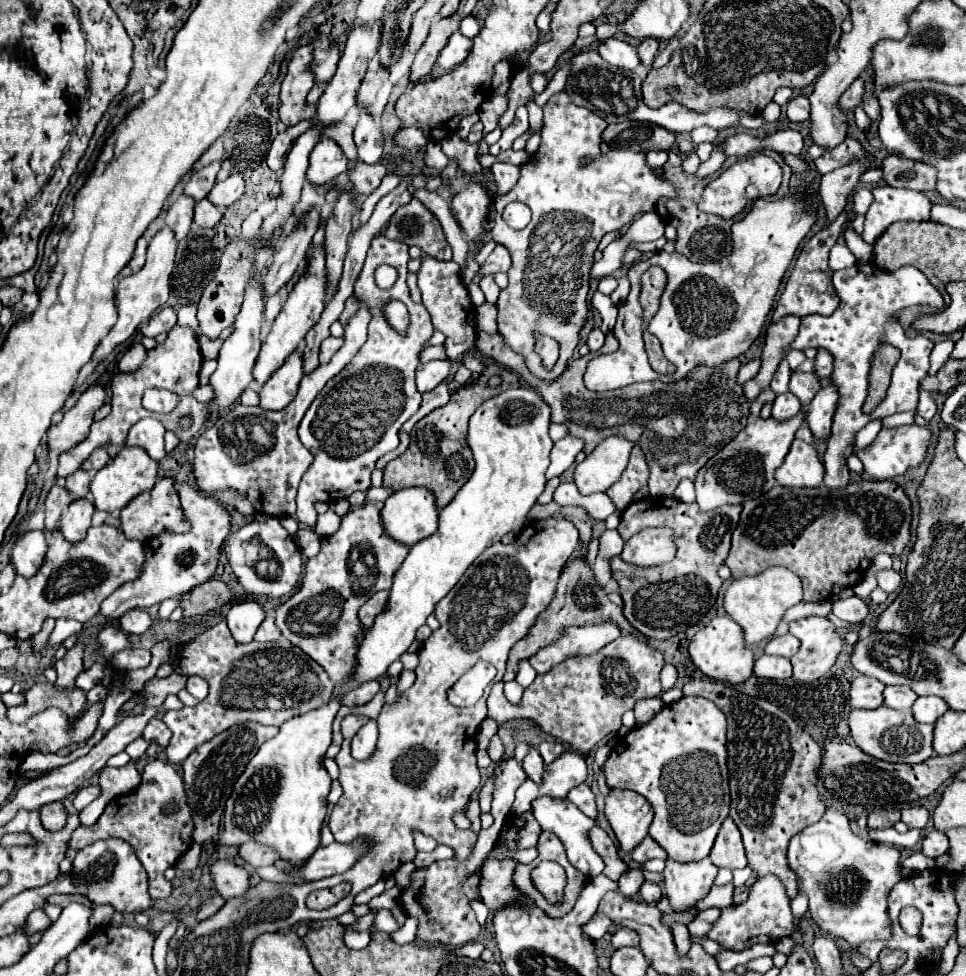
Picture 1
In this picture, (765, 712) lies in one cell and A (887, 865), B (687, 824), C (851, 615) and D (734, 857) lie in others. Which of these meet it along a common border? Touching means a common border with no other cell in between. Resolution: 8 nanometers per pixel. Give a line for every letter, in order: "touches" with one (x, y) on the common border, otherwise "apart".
A: touches (787, 849)
B: touches (725, 742)
C: apart
D: touches (741, 839)

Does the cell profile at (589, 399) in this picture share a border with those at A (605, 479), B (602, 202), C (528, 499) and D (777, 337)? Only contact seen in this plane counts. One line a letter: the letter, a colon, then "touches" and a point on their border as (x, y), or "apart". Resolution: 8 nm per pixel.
A: touches (611, 435)
B: touches (526, 364)
C: touches (542, 399)
D: touches (744, 394)

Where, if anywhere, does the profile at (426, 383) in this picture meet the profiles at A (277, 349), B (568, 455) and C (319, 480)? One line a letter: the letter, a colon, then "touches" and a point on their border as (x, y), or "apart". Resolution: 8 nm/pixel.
A: apart
B: apart
C: touches (415, 379)

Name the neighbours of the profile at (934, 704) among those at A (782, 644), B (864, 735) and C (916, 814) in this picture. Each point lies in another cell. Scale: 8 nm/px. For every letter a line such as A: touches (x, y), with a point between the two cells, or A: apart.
A: apart
B: touches (919, 721)
C: apart

